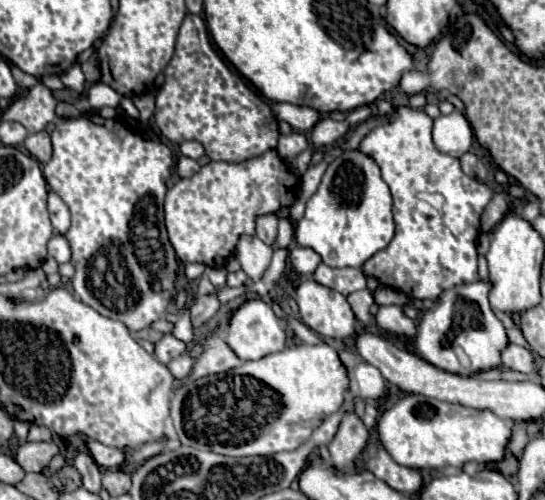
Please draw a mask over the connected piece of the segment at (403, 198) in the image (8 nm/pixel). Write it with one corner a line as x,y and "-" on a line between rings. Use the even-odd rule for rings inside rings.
400,105
394,109
388,121
376,125
370,133
364,135
356,151
372,157
382,171
382,179
388,183
392,199
394,199
394,223
396,235
386,249
376,253
364,265
366,275
374,275
382,285
400,289
406,293
406,287
412,287
412,297
416,299
436,299
442,289
454,287
460,283
472,283
478,279
478,251
477,239
480,233
480,215
488,201
492,199
492,189
468,175
460,169
460,161
446,153
440,153
432,143
432,125
434,119
428,117
422,109
412,109
-
422,193
426,195
442,195
444,205
442,211
432,207
428,201
420,199

